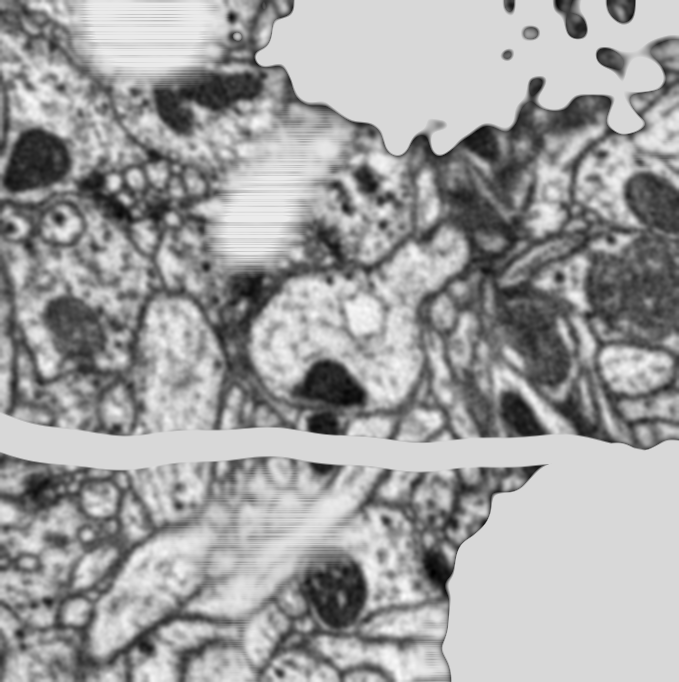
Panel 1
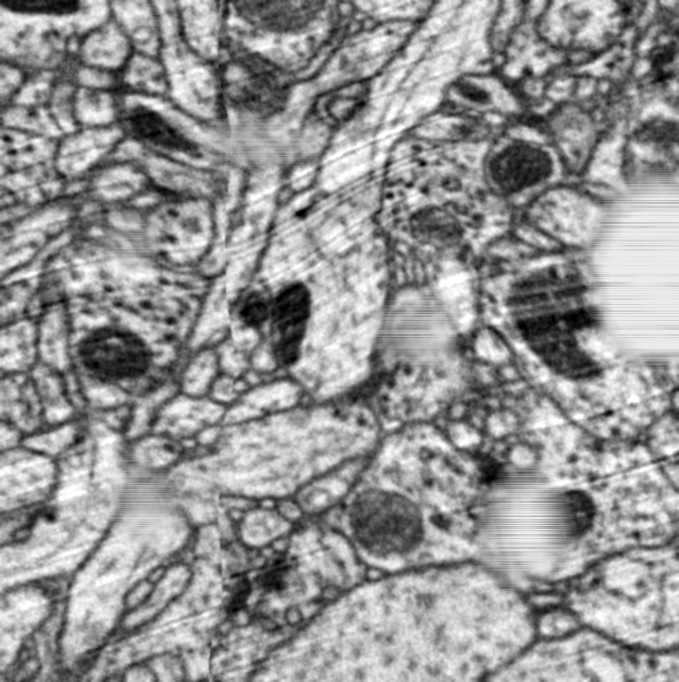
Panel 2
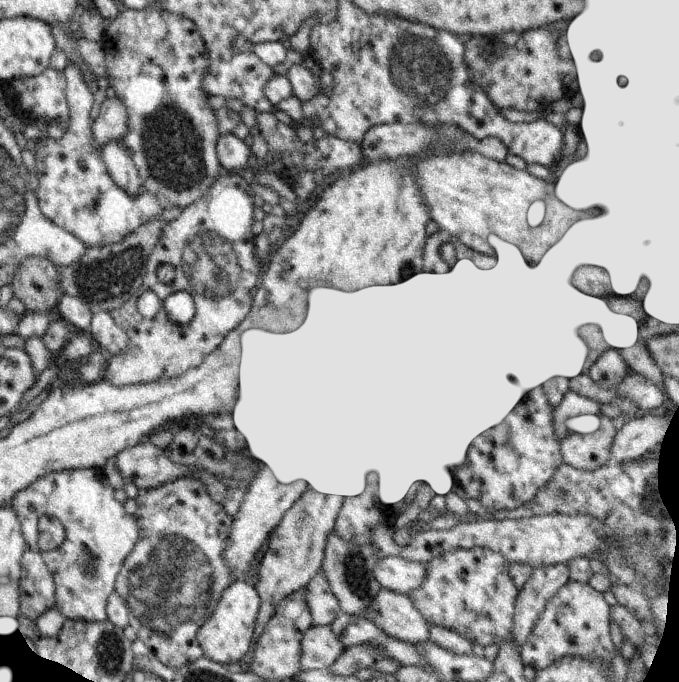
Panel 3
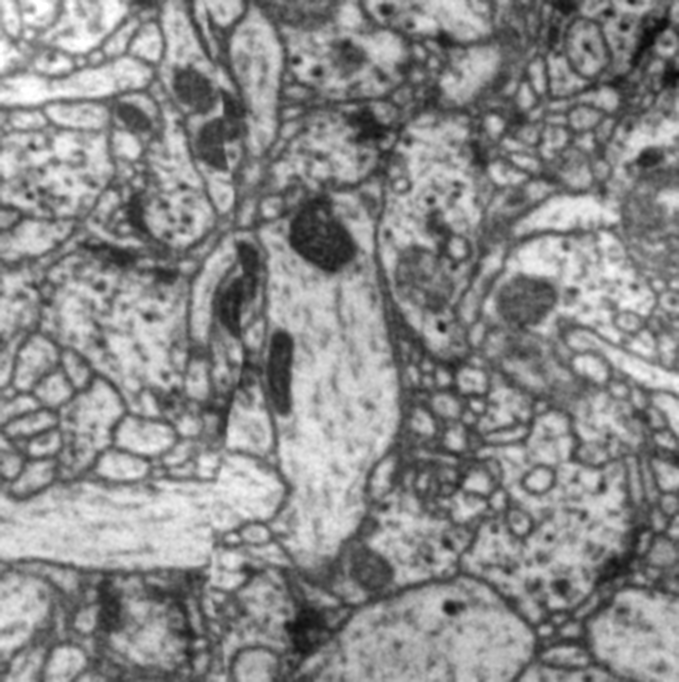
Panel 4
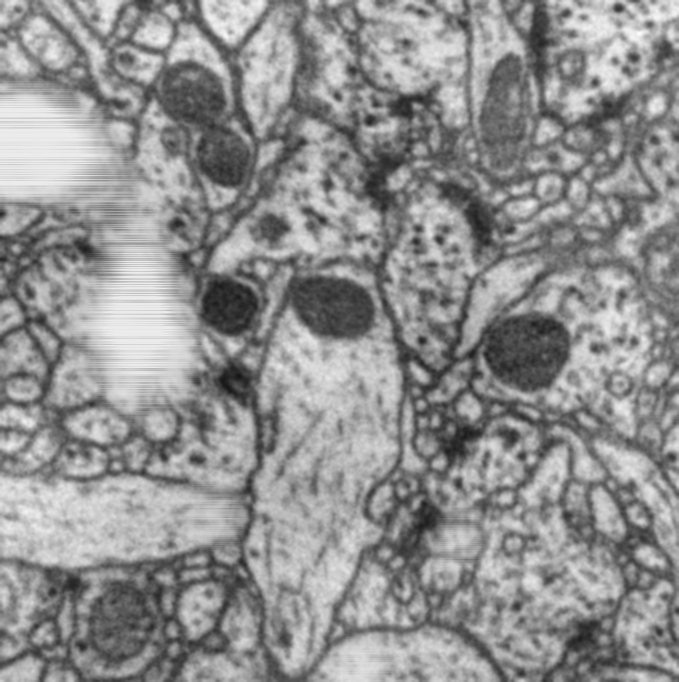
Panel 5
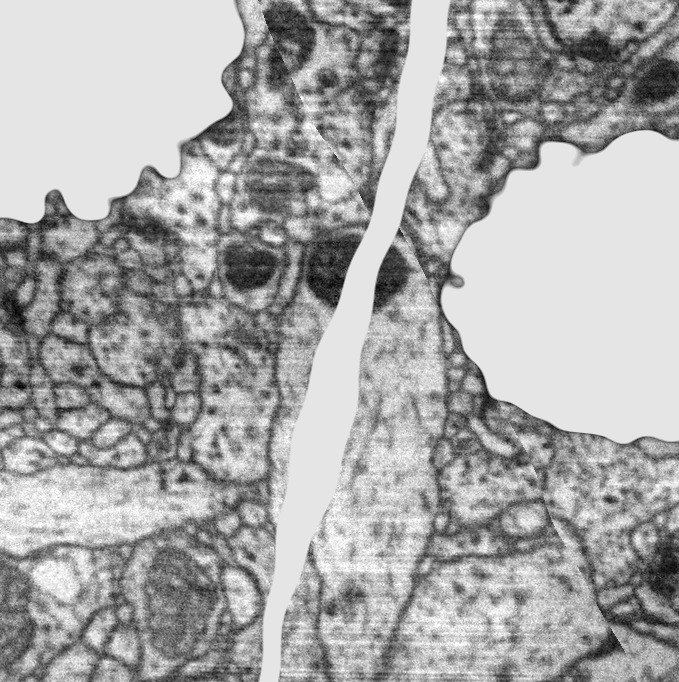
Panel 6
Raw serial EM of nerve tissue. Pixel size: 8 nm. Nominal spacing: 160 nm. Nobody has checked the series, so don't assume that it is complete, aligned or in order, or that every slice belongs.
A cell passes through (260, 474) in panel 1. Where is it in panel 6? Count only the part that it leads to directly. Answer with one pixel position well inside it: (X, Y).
(62, 361)

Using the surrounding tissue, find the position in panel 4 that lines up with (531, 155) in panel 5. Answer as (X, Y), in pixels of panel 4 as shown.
(533, 108)

